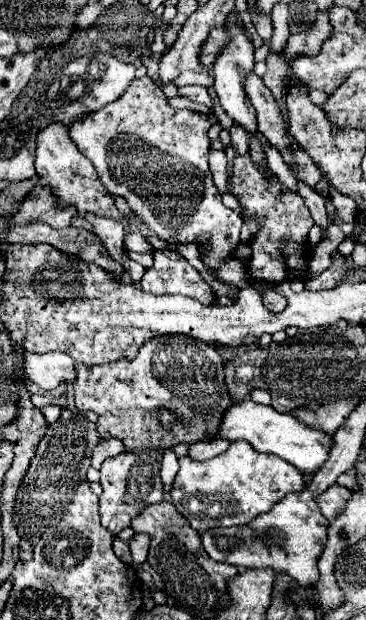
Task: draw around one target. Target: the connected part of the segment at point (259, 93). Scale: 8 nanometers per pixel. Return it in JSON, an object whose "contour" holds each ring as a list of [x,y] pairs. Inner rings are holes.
{"contour":[[[249,72],[243,80],[243,88],[247,98],[251,100],[253,108],[257,110],[257,122],[259,122],[259,132],[267,136],[267,140],[277,146],[287,162],[287,166],[293,164],[293,156],[289,154],[289,140],[287,140],[287,128],[281,118],[281,110],[271,94],[271,90],[265,86],[265,82]]]}

